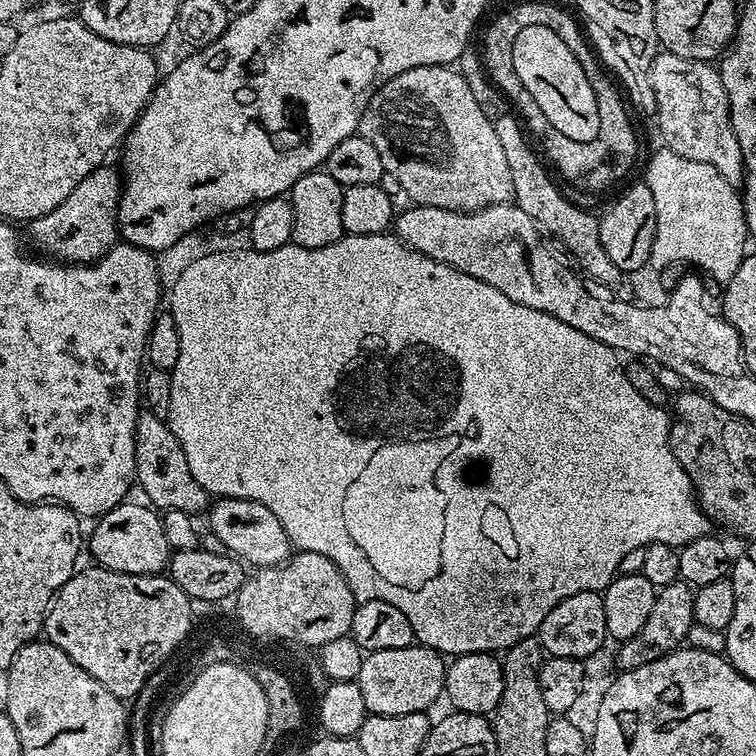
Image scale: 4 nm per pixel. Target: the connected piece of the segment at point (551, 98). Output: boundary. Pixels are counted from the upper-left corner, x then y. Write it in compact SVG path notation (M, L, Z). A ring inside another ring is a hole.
M526 26L526 30L520 31L518 33L518 38L514 38L512 49L514 50L514 69L521 78L527 99L531 101L531 103L538 105L539 109L542 110L542 113L546 114L546 119L550 122L550 126L554 126L559 133L566 134L567 138L570 138L574 142L590 142L593 140L598 134L598 102L594 98L594 90L588 81L588 69L582 66L582 62L574 54L574 50L570 46L566 46L566 42L557 34L557 32L550 30L546 26Z

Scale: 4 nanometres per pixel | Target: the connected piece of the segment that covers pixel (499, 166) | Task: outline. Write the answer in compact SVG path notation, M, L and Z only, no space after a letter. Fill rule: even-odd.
M431 64L430 66L418 66L414 70L406 70L402 74L398 74L398 78L390 78L390 82L382 85L370 98L370 102L360 119L358 132L359 135L366 138L366 142L370 142L370 146L374 146L374 150L378 150L378 155L382 158L384 171L394 174L394 178L398 178L398 183L402 185L404 196L407 199L412 199L409 201L413 205L425 204L426 206L434 206L442 210L454 210L455 212L477 212L486 206L509 203L513 199L514 182L510 178L510 166L506 162L506 154L502 150L502 143L498 140L493 117L488 117L484 113L484 108L480 105L480 100L476 97L475 90L455 72L456 70L452 66Z

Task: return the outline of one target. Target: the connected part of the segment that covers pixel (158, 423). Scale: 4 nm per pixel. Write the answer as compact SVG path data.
M141 411L136 427L136 484L148 497L147 503L157 510L169 512L182 510L195 517L207 513L210 507L210 493L198 486L198 478L190 474L190 462L186 462L186 454L174 438L167 420L158 418L153 412Z

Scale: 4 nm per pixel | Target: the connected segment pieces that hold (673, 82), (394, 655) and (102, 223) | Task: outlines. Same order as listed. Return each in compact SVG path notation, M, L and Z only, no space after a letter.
M660 50L646 73L646 82L654 90L654 119L660 127L660 136L666 147L682 154L682 158L714 166L714 170L718 170L718 174L722 174L722 178L726 178L726 182L733 186L743 185L742 146L738 146L738 138L734 138L730 106L719 67L707 60L678 58L678 54Z
M413 642L402 650L378 650L365 655L358 681L369 713L414 714L428 712L436 699L444 696L444 670L446 660L433 648L426 648Z
M109 166L95 168L59 206L54 206L50 214L31 221L27 225L32 240L41 248L45 257L66 264L94 264L118 243L118 206L122 176Z

